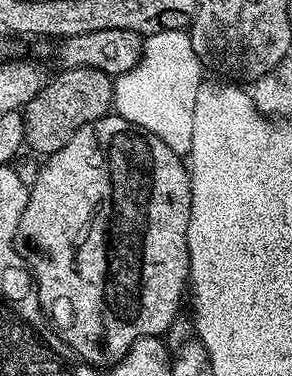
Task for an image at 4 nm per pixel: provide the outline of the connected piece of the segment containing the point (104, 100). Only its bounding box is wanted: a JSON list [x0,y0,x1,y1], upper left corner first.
[22,68,113,157]

